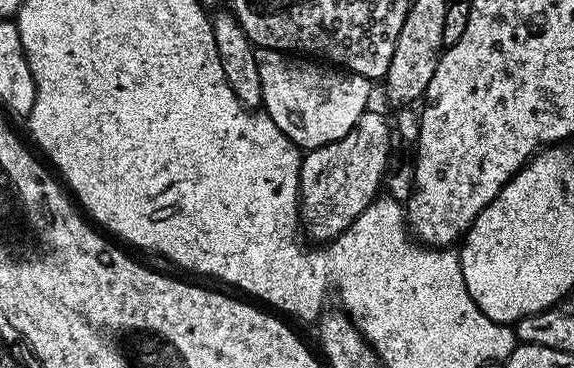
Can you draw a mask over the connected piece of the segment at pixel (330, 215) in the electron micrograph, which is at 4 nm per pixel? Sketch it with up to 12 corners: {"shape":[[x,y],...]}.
{"shape":[[368,109],[299,165],[306,238],[330,241],[380,194],[391,127]]}

